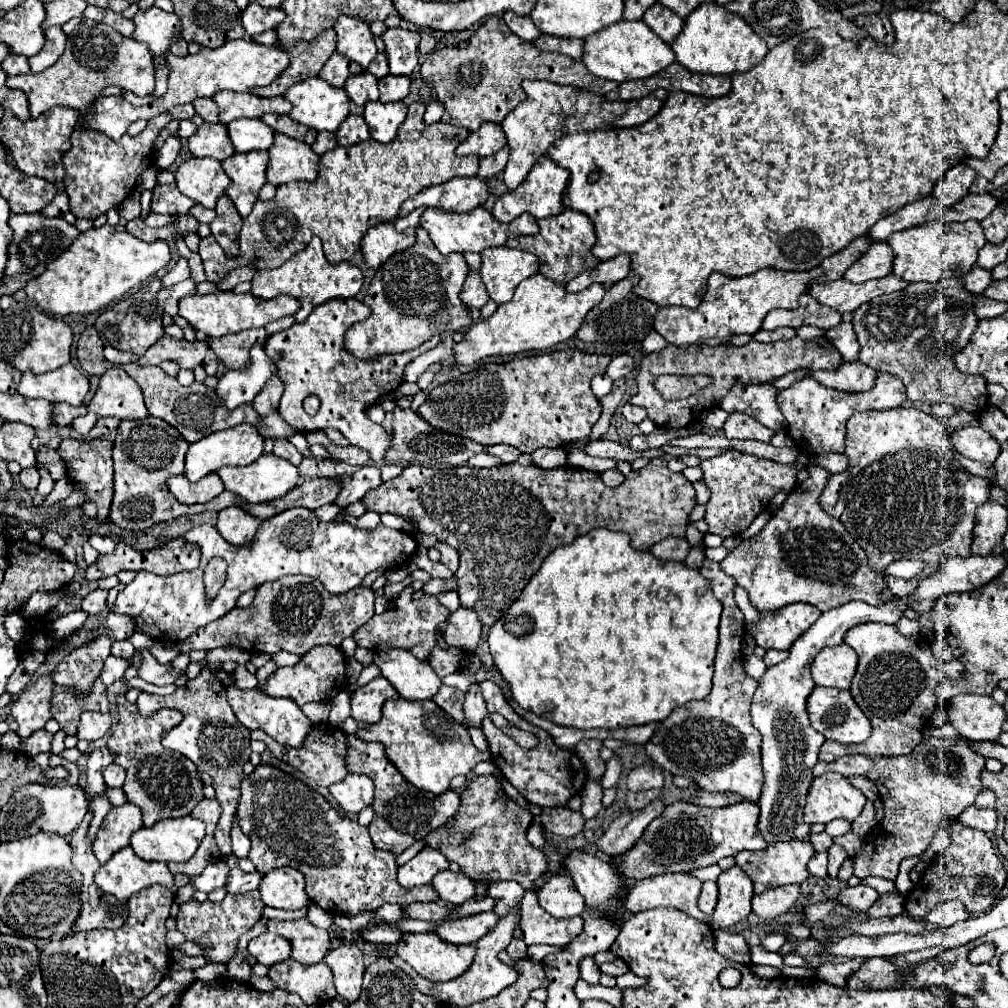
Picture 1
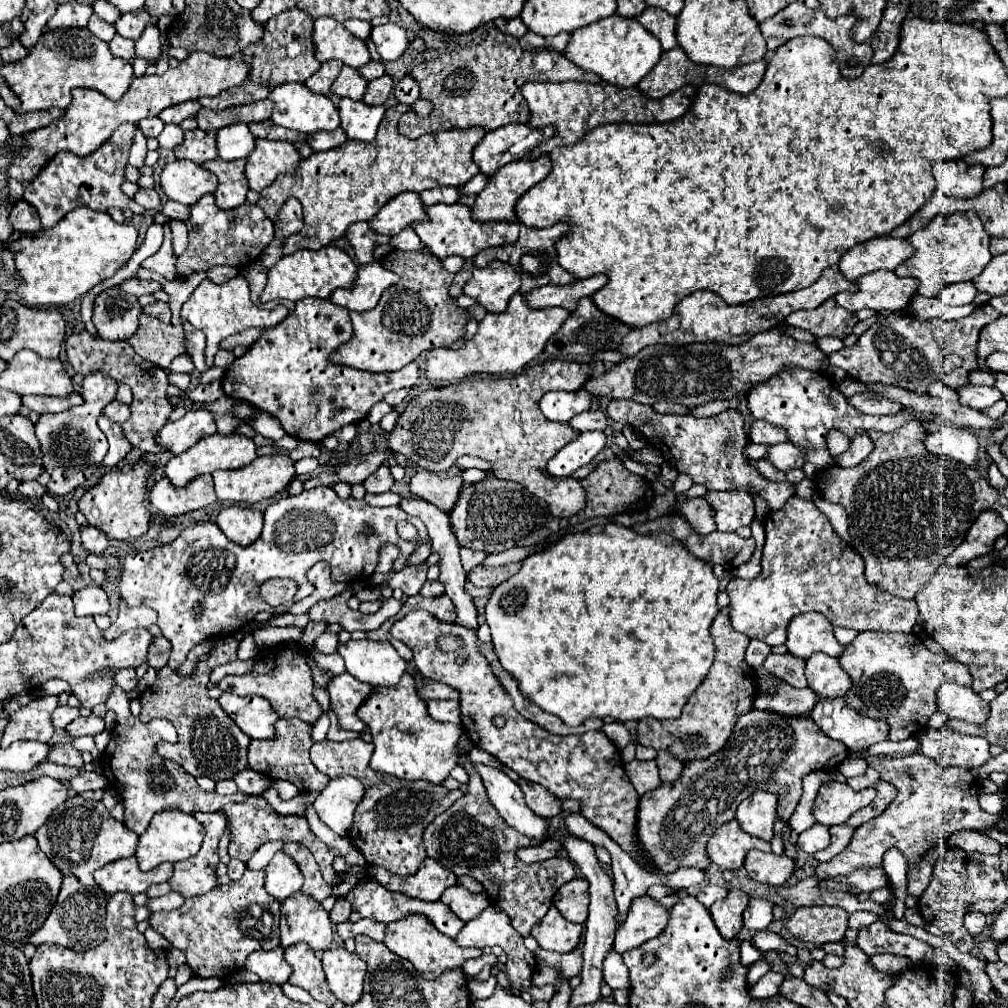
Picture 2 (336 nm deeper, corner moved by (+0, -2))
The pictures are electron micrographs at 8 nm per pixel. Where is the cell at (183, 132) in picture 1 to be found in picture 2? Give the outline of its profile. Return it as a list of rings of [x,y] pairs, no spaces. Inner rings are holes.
[[[167,124],[165,130],[159,134],[159,146],[161,148],[169,148],[173,150],[175,146],[179,146],[183,142],[183,130],[177,124]]]

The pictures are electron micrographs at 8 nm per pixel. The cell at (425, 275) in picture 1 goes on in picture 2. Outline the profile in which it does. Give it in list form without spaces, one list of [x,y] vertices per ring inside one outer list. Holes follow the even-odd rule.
[[[393,250],[385,256],[385,268],[399,274],[399,284],[385,290],[375,310],[349,314],[353,338],[329,356],[333,364],[363,372],[395,372],[413,362],[419,354],[441,346],[449,348],[455,340],[463,338],[469,314],[455,306],[449,296],[453,274],[441,266],[439,258],[431,256],[427,250]]]

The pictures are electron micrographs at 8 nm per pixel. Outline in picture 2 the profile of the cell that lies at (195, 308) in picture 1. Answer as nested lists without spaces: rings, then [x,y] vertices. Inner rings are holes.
[[[235,276],[223,284],[215,284],[209,278],[205,278],[189,296],[189,300],[181,308],[181,318],[187,320],[193,328],[201,330],[207,336],[207,348],[205,348],[205,360],[209,368],[213,366],[213,356],[219,350],[219,342],[225,340],[227,336],[233,336],[237,332],[243,332],[247,328],[269,328],[279,324],[289,310],[285,306],[277,306],[273,310],[259,308],[251,302],[249,298],[249,286],[243,276]]]

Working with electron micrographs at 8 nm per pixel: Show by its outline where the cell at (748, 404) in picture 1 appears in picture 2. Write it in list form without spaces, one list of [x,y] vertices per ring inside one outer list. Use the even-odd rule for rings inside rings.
[[[611,400],[607,414],[611,420],[629,424],[637,428],[653,446],[657,446],[665,460],[677,468],[677,472],[691,476],[695,484],[703,484],[707,490],[743,490],[757,494],[767,502],[769,510],[779,510],[795,494],[791,482],[771,482],[759,474],[751,464],[751,458],[745,456],[745,448],[751,442],[743,428],[743,416],[737,410],[725,410],[711,418],[681,418],[665,416],[655,412],[651,406],[631,402],[631,400]]]

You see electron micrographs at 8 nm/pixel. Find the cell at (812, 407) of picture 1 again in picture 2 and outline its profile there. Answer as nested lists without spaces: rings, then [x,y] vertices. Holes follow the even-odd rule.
[[[789,368],[783,370],[769,380],[753,386],[747,392],[747,408],[753,414],[753,418],[767,420],[775,426],[781,426],[789,432],[789,440],[801,448],[809,448],[805,452],[805,458],[815,464],[817,468],[829,466],[831,454],[827,450],[827,432],[831,428],[845,432],[849,438],[857,434],[857,430],[873,429],[881,432],[895,432],[909,420],[921,420],[917,414],[903,410],[901,414],[887,416],[868,415],[853,408],[847,398],[839,392],[837,384],[825,374],[825,372],[813,372],[805,368]]]

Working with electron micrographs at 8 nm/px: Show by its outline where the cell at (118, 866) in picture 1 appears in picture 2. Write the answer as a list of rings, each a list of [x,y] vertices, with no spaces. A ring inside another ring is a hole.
[[[123,858],[117,862],[111,862],[109,866],[103,866],[101,870],[95,872],[95,882],[97,886],[107,892],[129,892],[129,894],[139,894],[145,892],[151,884],[157,882],[167,882],[173,876],[173,864],[161,864],[153,868],[151,872],[139,870],[137,858]]]

